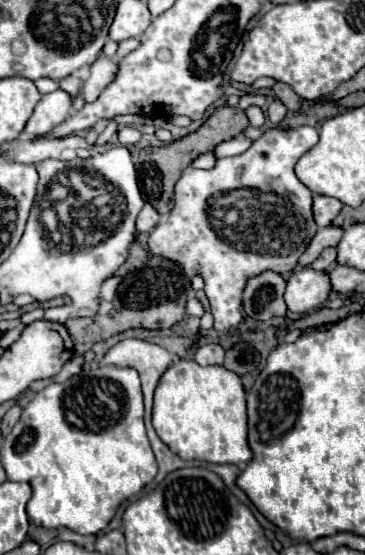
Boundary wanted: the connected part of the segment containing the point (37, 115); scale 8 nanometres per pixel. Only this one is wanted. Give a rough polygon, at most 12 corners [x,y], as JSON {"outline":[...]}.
{"outline":[[63,90],[45,94],[25,124],[31,136],[49,134],[71,110]]}

